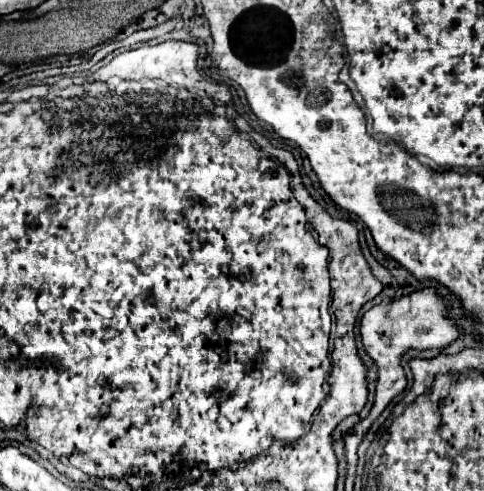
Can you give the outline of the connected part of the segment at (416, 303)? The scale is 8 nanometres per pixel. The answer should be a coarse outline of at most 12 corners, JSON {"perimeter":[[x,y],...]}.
{"perimeter":[[435,289],[371,307],[361,319],[377,365],[375,405],[345,435],[357,447],[407,379],[407,349],[443,349],[461,335]]}

